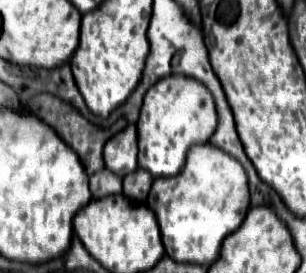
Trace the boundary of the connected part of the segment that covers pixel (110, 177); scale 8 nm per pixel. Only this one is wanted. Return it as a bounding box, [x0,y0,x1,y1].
[90,168,122,200]

